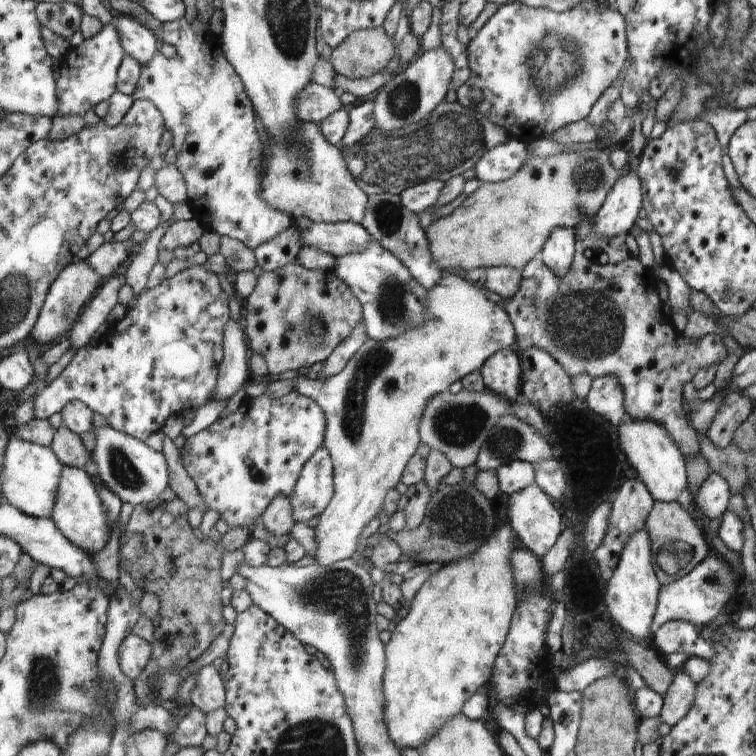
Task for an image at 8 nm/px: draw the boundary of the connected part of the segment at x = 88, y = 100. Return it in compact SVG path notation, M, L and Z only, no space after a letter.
M111 22L94 37L84 40L80 46L71 48L60 66L60 77L56 80L58 92L58 114L61 116L82 115L100 102L109 101L118 89L119 68L123 62L122 39L119 30Z

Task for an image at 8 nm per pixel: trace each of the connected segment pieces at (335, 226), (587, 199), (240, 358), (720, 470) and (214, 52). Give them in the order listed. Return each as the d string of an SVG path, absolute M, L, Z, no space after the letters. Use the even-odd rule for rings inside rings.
M314 223L310 228L302 229L303 240L307 247L317 247L331 256L342 257L355 251L365 250L370 244L372 236L362 227L353 223Z
M612 148L564 152L549 158L529 156L522 169L509 180L485 183L460 204L452 214L432 224L425 232L428 244L444 274L449 268L459 269L466 274L494 266L524 269L526 264L538 257L547 245L551 234L560 228L574 230L586 217L595 217L607 201L608 194L620 179L618 170L612 166Z
M232 320L226 326L223 338L223 362L219 368L215 394L212 396L214 401L230 400L245 383L249 382L251 373L244 333L244 325L240 321Z
M700 435L701 454L708 462L711 473L720 474L733 494L741 493L744 487L744 480L747 478L747 468L744 460L748 460L748 455L736 444L731 443L726 448L717 448L705 436Z
M185 16L180 20L163 22L158 39L175 46L176 56L166 58L157 51L148 64L141 66L136 90L131 95L135 100L151 101L162 112L178 153L175 166L186 182L188 202L196 213L201 210L210 214L210 228L219 237L238 240L254 250L287 230L292 218L262 198L262 175L265 172L262 160L265 156L262 156L262 140L256 128L257 115L252 110L253 103L242 80L222 52L223 40L220 38L210 30L209 22L203 22L199 17L192 22L188 22Z

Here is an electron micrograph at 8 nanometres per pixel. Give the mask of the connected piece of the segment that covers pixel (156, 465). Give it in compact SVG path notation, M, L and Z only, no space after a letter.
M110 426L94 428L96 447L91 459L98 465L98 480L124 503L134 506L154 501L158 494L169 488L169 471L163 452L149 448L144 441L113 430Z

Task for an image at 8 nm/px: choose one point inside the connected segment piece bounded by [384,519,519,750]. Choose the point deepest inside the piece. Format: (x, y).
(443, 651)

